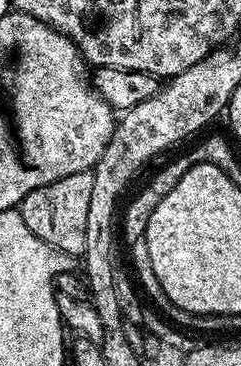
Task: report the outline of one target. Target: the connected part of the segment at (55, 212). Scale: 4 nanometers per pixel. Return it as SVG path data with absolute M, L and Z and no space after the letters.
M92 171L73 172L73 176L65 176L53 184L45 184L19 203L19 214L29 224L29 232L45 244L49 244L60 254L82 256L85 252L85 223L89 217L89 192L91 191Z

